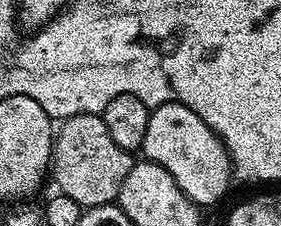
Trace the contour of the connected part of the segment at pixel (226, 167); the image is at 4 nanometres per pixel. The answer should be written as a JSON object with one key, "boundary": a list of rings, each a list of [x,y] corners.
{"boundary":[[[164,103],[152,108],[141,151],[148,162],[163,165],[163,169],[175,177],[175,185],[179,185],[179,189],[201,209],[219,202],[229,191],[229,179],[234,178],[229,150],[211,125],[207,125],[199,113],[187,109],[187,105]]]}

